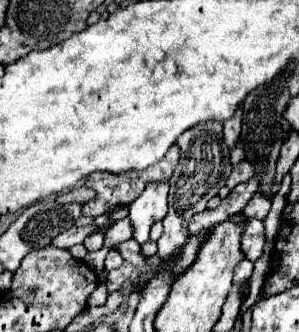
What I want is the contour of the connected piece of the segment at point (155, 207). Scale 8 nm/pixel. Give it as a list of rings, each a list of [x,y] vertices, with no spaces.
[[[150,183],[144,193],[128,205],[128,219],[132,223],[132,239],[140,245],[150,239],[150,227],[166,215],[166,183]]]

